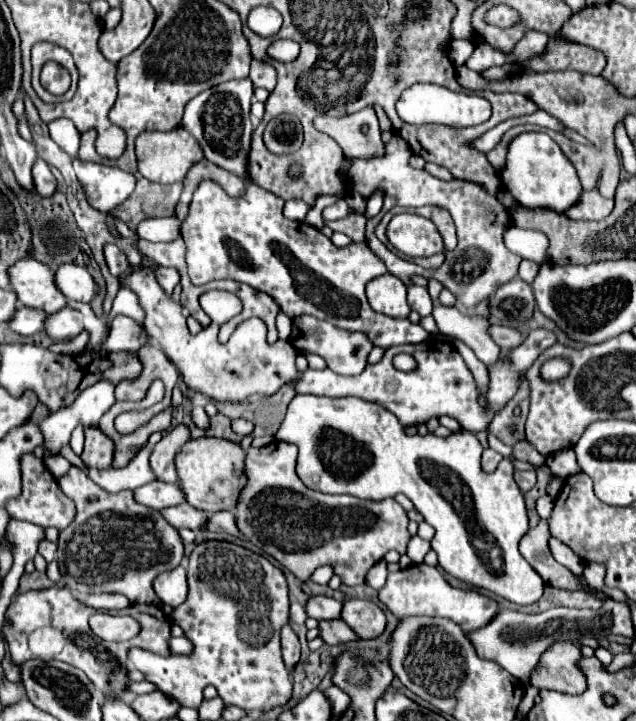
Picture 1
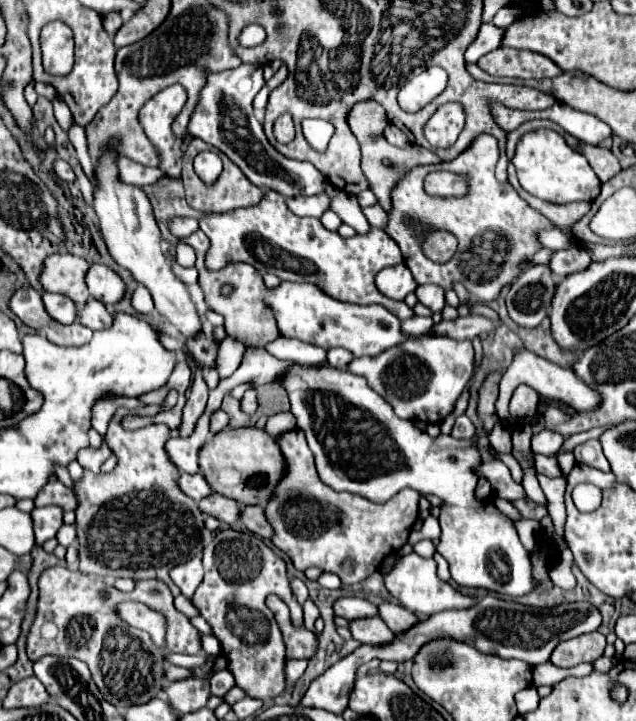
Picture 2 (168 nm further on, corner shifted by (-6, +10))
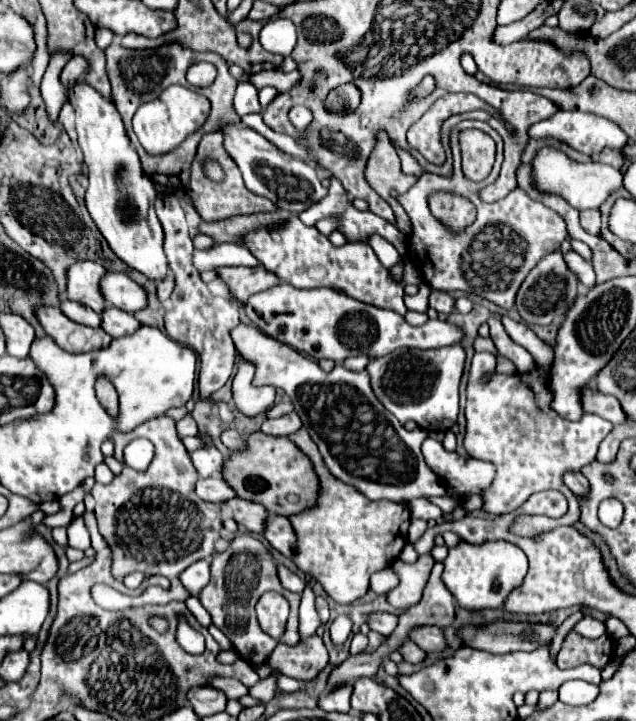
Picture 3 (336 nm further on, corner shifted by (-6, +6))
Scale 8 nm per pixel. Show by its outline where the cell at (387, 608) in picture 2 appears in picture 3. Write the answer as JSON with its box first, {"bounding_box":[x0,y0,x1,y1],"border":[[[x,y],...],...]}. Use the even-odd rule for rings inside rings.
{"bounding_box":[409,626,445,652],"border":[[[415,626],[409,630],[409,638],[425,652],[441,652],[445,648],[443,632],[437,626]]]}

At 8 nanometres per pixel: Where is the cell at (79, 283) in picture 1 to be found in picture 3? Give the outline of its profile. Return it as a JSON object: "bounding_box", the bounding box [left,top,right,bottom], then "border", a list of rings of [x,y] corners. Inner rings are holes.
{"bounding_box":[99,272,147,314],"border":[[[115,272],[105,274],[101,278],[99,288],[101,288],[103,298],[109,304],[113,304],[119,310],[125,310],[129,314],[135,314],[147,306],[145,290],[125,274],[115,274]]]}

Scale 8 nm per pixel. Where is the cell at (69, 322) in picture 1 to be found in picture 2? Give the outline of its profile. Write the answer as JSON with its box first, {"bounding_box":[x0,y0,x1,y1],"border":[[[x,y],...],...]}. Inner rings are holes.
{"bounding_box":[79,298,113,330],"border":[[[89,298],[85,308],[79,310],[79,322],[91,330],[105,330],[113,324],[113,316],[109,310],[105,310],[103,302]]]}

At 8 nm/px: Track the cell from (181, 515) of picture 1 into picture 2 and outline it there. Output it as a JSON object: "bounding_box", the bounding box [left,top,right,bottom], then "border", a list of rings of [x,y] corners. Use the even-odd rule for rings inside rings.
{"bounding_box":[199,494,241,524],"border":[[[211,494],[209,498],[203,498],[199,502],[203,512],[213,514],[215,518],[219,518],[223,524],[235,524],[241,516],[241,508],[237,502],[233,502],[231,498],[225,498],[221,494]]]}

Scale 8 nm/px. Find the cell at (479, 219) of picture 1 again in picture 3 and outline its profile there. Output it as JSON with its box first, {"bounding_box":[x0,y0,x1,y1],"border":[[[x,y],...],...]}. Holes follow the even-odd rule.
{"bounding_box":[401,120,567,310],"border":[[[463,120],[450,136],[451,151],[453,153],[453,174],[449,176],[439,176],[431,172],[423,172],[415,186],[401,196],[401,206],[411,218],[413,230],[407,238],[409,246],[409,260],[421,270],[421,276],[427,280],[427,284],[435,290],[443,292],[453,292],[461,290],[467,294],[477,294],[505,310],[513,306],[513,298],[517,294],[517,286],[525,280],[529,270],[545,256],[551,254],[561,246],[561,242],[567,238],[565,236],[565,222],[563,218],[543,206],[541,202],[533,202],[523,190],[515,188],[509,196],[487,204],[479,198],[479,192],[487,186],[493,184],[501,162],[503,162],[503,140],[501,136],[485,122],[475,122],[475,120]],[[477,128],[487,132],[495,142],[497,142],[497,160],[491,170],[491,176],[487,176],[483,182],[469,182],[461,174],[461,148],[459,148],[459,132]],[[437,190],[455,190],[457,194],[467,196],[475,208],[477,208],[477,220],[467,226],[461,232],[453,232],[447,228],[443,222],[439,222],[429,206],[427,206],[427,196]],[[429,270],[431,270],[431,280],[429,280]]]}

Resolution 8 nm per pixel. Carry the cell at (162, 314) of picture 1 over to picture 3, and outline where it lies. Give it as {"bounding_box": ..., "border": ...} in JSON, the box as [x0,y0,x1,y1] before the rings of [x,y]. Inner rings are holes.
{"bounding_box":[69,82,169,282],"border":[[[77,82],[69,90],[69,102],[73,104],[75,114],[77,114],[75,124],[77,124],[77,134],[79,134],[79,146],[83,150],[85,164],[89,168],[89,188],[85,194],[85,204],[87,204],[87,210],[89,210],[95,226],[107,240],[109,248],[117,254],[117,258],[121,258],[129,268],[145,274],[153,282],[165,280],[169,266],[167,266],[167,258],[163,252],[163,230],[155,230],[155,234],[153,234],[149,228],[149,208],[151,208],[153,200],[157,198],[157,192],[153,188],[151,178],[147,174],[143,174],[143,170],[141,170],[139,156],[137,156],[135,148],[131,146],[129,136],[125,134],[121,116],[117,114],[113,102],[101,98],[91,86],[85,86],[81,82]]]}

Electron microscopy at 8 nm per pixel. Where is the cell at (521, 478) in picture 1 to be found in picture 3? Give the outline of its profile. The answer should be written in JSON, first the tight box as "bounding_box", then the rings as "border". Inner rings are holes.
{"bounding_box":[563,472,587,496],"border":[[[567,472],[567,474],[563,474],[563,480],[565,480],[565,484],[567,484],[577,496],[585,496],[585,492],[587,492],[587,480],[583,478],[581,472]]]}

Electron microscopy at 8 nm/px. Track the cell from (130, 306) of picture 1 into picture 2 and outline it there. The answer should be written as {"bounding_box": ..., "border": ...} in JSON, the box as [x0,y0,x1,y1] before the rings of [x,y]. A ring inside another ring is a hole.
{"bounding_box":[133,284,155,314],"border":[[[141,284],[137,286],[137,290],[135,290],[135,294],[133,294],[133,308],[135,308],[137,312],[143,312],[143,314],[149,314],[149,312],[155,310],[153,298],[151,298],[149,290],[145,290],[145,286],[141,286]]]}

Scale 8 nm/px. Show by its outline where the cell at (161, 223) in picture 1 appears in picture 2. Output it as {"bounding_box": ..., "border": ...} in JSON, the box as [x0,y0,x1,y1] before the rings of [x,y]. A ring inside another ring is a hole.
{"bounding_box":[171,218,199,238],"border":[[[175,218],[171,220],[171,234],[175,238],[187,238],[191,232],[199,230],[199,222],[195,218]]]}

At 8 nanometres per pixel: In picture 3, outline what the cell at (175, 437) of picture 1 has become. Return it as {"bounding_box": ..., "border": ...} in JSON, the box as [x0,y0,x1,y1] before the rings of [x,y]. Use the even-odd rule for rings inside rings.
{"bounding_box":[155,194,239,400],"border":[[[159,194],[155,200],[155,210],[165,232],[165,254],[169,260],[169,270],[175,278],[175,290],[171,294],[173,310],[165,314],[165,330],[169,338],[197,352],[199,358],[199,400],[207,400],[217,392],[233,374],[235,366],[235,346],[229,336],[229,330],[239,324],[239,306],[227,298],[213,296],[207,284],[199,278],[199,272],[191,264],[191,236],[187,232],[185,212],[179,206],[177,196]]]}

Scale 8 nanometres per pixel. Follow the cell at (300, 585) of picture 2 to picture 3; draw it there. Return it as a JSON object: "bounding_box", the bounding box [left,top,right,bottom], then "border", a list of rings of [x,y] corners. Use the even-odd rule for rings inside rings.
{"bounding_box":[279,566,305,594],"border":[[[279,566],[279,580],[281,580],[281,584],[283,584],[287,590],[297,592],[297,594],[301,594],[303,588],[305,588],[305,582],[303,582],[297,574],[293,574],[291,570],[287,570],[285,566]]]}

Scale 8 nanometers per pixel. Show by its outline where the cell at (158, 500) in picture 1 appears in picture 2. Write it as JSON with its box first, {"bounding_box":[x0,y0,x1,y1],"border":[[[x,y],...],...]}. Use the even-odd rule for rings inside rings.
{"bounding_box":[179,472,213,500],"border":[[[197,472],[197,474],[181,474],[179,476],[179,486],[181,486],[181,490],[187,494],[187,496],[191,496],[193,500],[201,500],[201,498],[207,498],[209,494],[213,494],[213,488],[205,482],[205,478],[203,478],[203,474],[201,472]]]}

